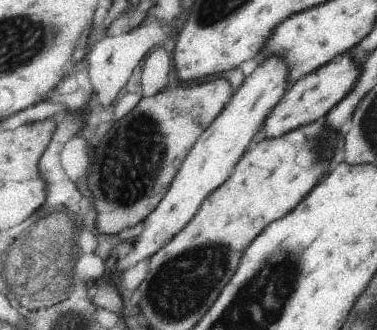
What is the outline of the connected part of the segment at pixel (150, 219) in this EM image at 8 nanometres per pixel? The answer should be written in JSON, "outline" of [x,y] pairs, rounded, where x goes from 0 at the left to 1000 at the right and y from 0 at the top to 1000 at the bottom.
{"outline":[[[737,170],[711,182],[698,176],[674,218],[650,236],[647,255],[626,273],[592,342],[541,394],[531,424],[488,479],[488,497],[467,521],[467,539],[456,545],[456,564],[446,570],[424,618],[377,670],[377,703],[350,724],[345,764],[308,785],[308,827],[345,818],[366,794],[432,755],[520,655],[531,612],[610,533],[626,491],[642,479],[658,430],[684,406],[711,345],[732,333],[732,315],[743,309],[743,297],[753,297],[748,285],[764,285],[759,248],[769,230],[759,230],[753,218],[759,194],[743,188],[748,176]]]}

